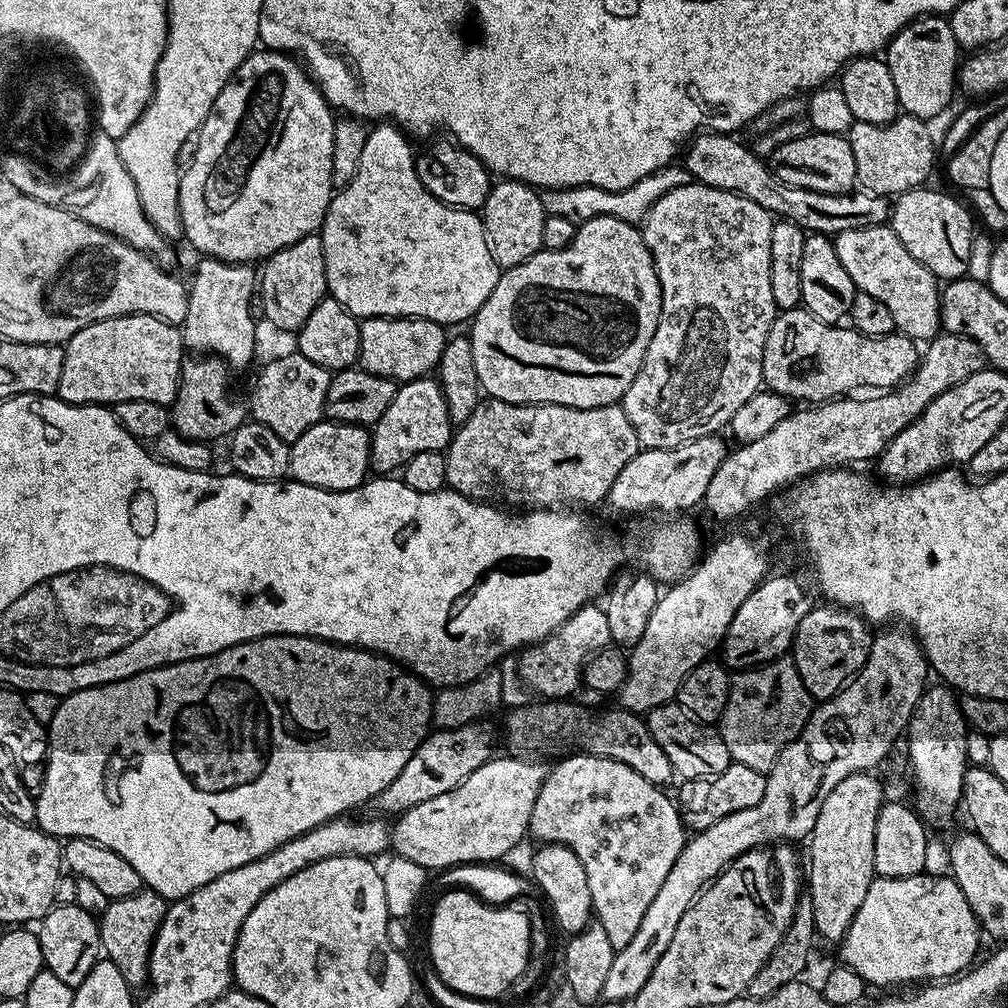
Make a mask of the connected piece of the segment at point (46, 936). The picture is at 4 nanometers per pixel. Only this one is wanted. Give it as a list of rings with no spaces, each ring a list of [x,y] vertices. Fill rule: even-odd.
[[[76,903],[53,906],[44,919],[39,921],[38,935],[45,969],[74,990],[82,986],[82,982],[86,982],[86,974],[90,974],[96,961],[101,959],[100,926],[97,917],[82,910]]]

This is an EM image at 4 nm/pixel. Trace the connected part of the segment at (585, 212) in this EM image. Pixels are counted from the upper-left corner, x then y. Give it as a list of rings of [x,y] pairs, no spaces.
[[[669,166],[642,178],[642,182],[634,182],[634,186],[621,192],[602,190],[587,184],[577,188],[545,188],[540,192],[540,197],[545,216],[567,218],[577,226],[586,223],[590,218],[599,216],[618,218],[627,224],[639,225],[647,216],[650,206],[654,206],[654,202],[658,202],[658,198],[662,198],[662,194],[670,194],[670,190],[678,190],[678,186],[686,186],[690,183],[693,183],[693,178],[687,168]]]

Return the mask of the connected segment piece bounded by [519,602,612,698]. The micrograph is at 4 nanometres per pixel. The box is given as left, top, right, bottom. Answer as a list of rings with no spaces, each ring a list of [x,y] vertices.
[[[589,602],[583,608],[572,615],[554,635],[547,636],[539,644],[531,645],[519,653],[520,656],[520,676],[537,692],[540,698],[568,698],[571,692],[581,687],[584,679],[584,666],[588,659],[596,653],[601,652],[603,648],[612,644],[610,638],[610,626],[606,626],[606,614],[599,603]]]

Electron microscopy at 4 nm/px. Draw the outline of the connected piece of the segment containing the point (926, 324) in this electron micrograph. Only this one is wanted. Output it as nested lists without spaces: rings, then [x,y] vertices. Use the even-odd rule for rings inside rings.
[[[879,224],[858,230],[842,230],[836,233],[834,243],[842,267],[846,274],[850,274],[857,292],[865,292],[883,302],[890,310],[897,329],[911,340],[931,342],[936,339],[942,328],[941,285],[936,275],[922,266],[922,262],[918,262],[902,242],[898,242],[898,234],[894,234],[891,226]]]

